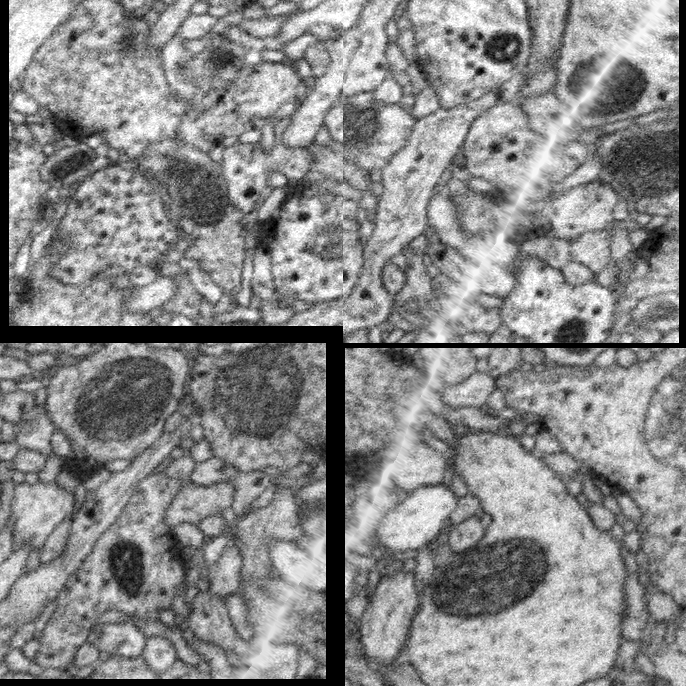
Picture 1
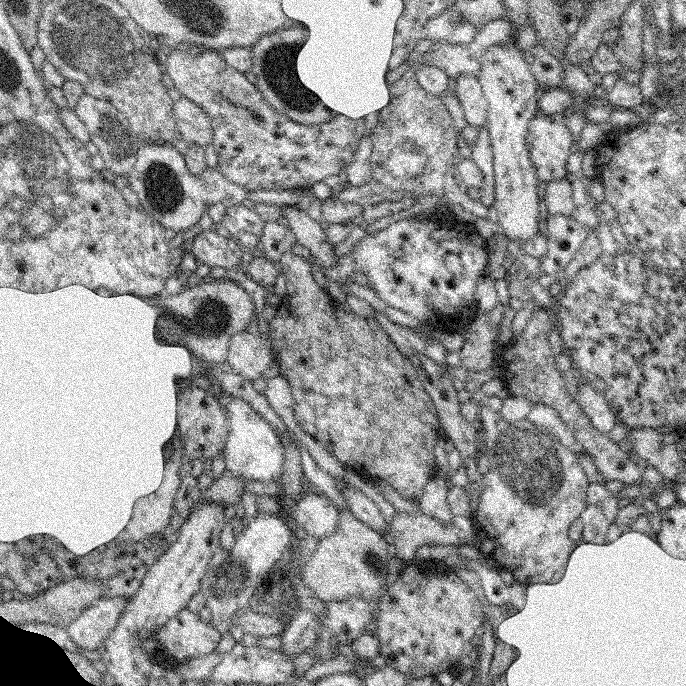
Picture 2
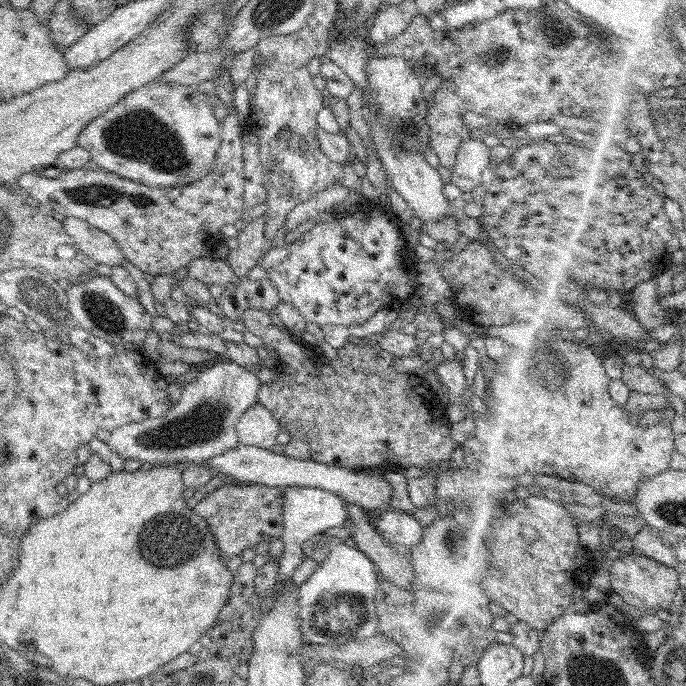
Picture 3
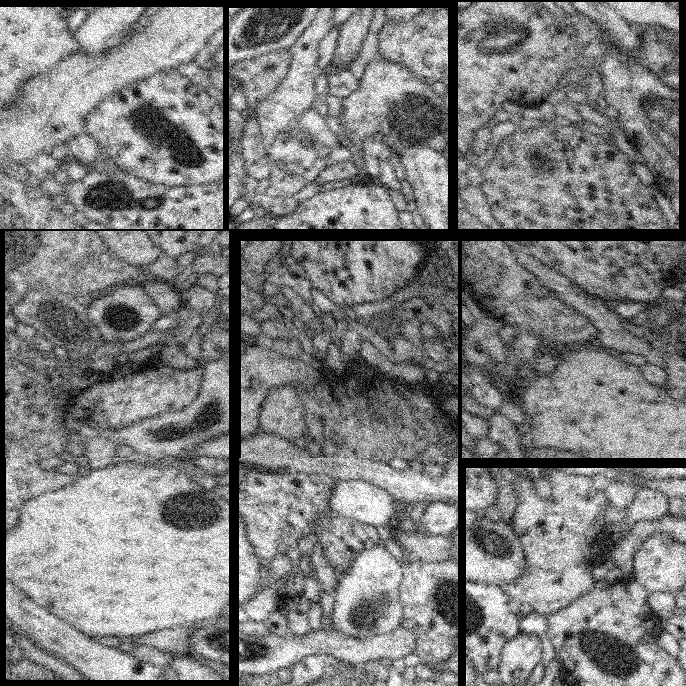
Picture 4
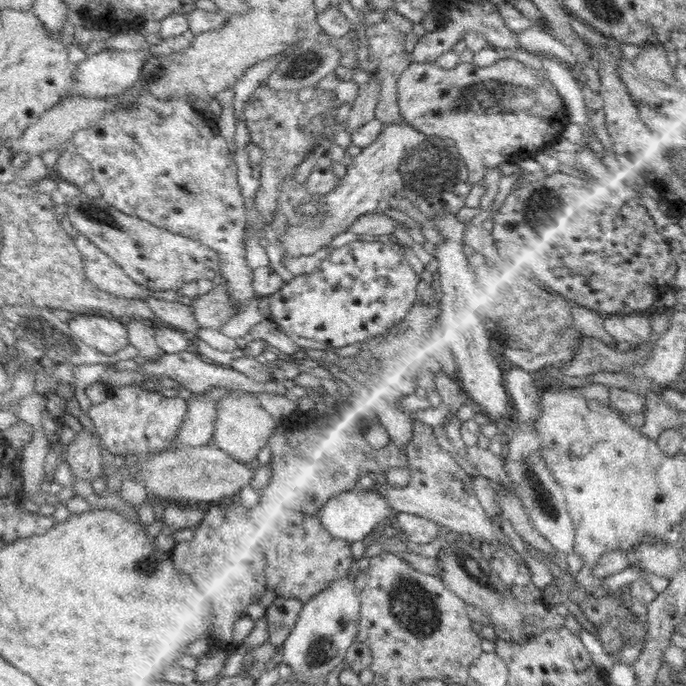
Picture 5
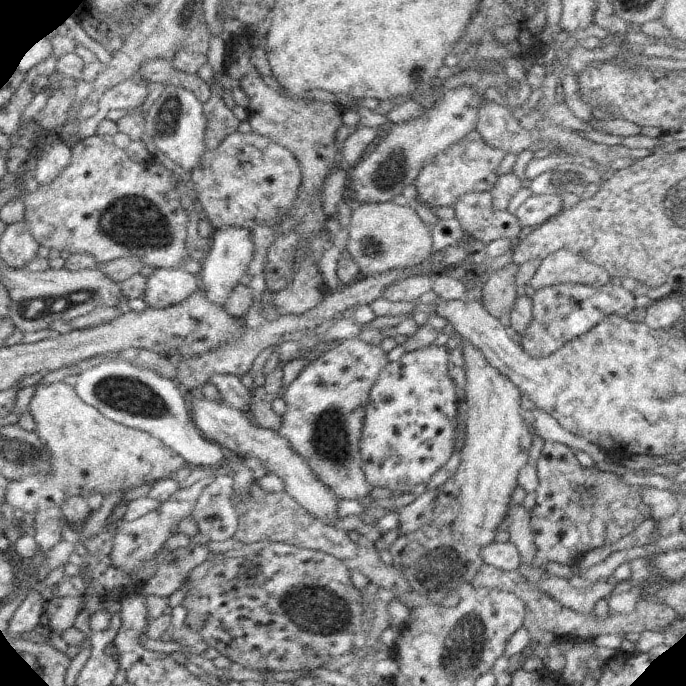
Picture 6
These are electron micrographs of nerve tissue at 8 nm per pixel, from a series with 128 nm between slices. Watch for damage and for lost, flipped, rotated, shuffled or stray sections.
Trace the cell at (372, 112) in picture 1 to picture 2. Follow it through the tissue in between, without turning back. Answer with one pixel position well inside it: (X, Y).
(484, 155)

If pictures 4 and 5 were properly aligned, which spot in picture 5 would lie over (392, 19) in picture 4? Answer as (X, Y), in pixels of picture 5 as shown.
(416, 70)

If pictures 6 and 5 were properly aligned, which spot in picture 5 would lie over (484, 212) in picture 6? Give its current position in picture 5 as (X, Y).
(149, 374)

